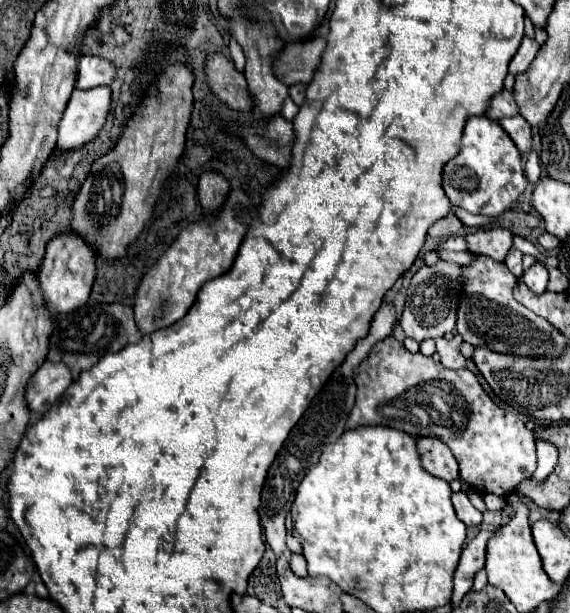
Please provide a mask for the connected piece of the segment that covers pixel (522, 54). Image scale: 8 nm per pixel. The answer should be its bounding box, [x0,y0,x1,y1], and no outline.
[510,37,540,77]

